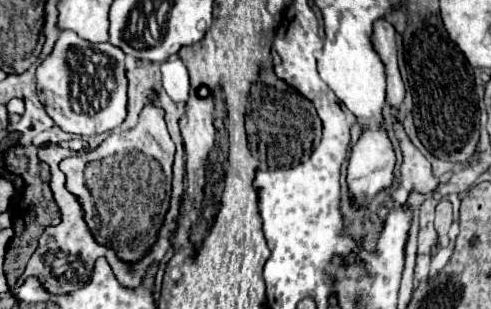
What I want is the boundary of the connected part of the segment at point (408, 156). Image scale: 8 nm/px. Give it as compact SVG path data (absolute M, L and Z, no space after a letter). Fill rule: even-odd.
M397 123L397 137L401 139L403 163L401 163L401 183L395 189L393 197L399 203L405 203L411 189L417 189L421 193L433 191L437 187L437 179L431 175L431 163L419 153L419 149L415 145L411 145L411 141L407 139L407 135L399 123Z

